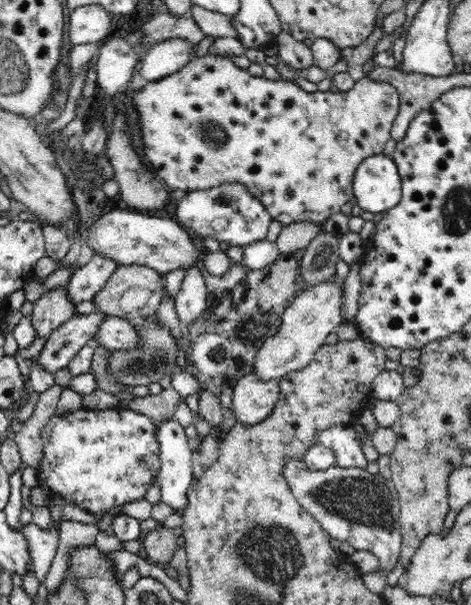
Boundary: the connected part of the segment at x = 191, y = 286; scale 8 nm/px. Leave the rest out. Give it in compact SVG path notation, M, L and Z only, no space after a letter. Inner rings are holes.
M190 268L186 270L182 284L180 284L180 292L174 298L176 302L176 312L178 318L182 322L182 326L188 330L188 326L202 316L202 312L208 306L208 286L206 286L206 278L198 268Z

